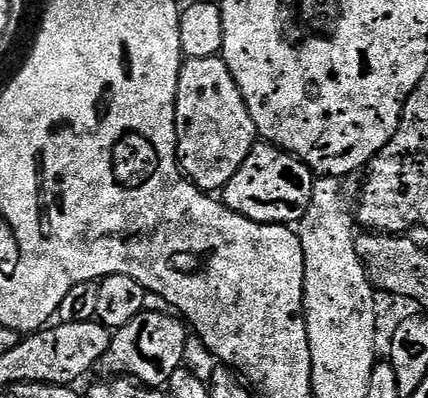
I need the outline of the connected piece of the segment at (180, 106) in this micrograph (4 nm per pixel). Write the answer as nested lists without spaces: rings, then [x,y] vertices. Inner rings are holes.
[[[220,56],[185,59],[176,91],[176,158],[180,171],[203,192],[219,193],[257,143],[246,102]]]

